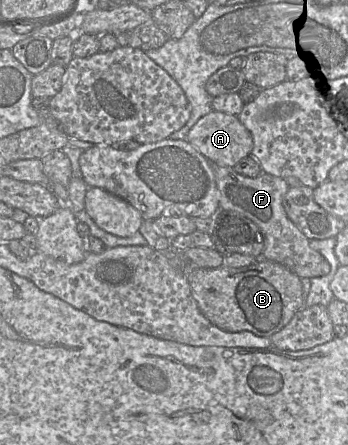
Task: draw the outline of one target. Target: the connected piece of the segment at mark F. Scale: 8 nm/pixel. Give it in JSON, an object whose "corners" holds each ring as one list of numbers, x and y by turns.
{"corners":[[212,163,215,181,219,190,219,208,223,211,234,211,253,221,264,235,265,260,284,265,299,278,315,278,330,272,328,261,309,246,306,236,287,217,282,201,289,189,284,178,266,173,256,178,249,178,236,173,231,167]]}

